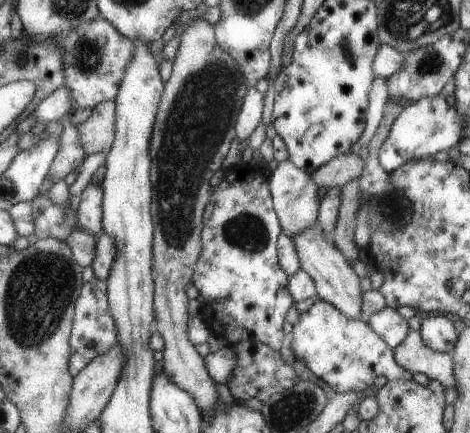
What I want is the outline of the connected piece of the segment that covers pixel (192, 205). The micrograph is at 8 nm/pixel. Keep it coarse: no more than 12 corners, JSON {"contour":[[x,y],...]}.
{"contour":[[188,21],[149,143],[155,329],[202,416],[186,334],[209,177],[249,91],[215,25]]}

